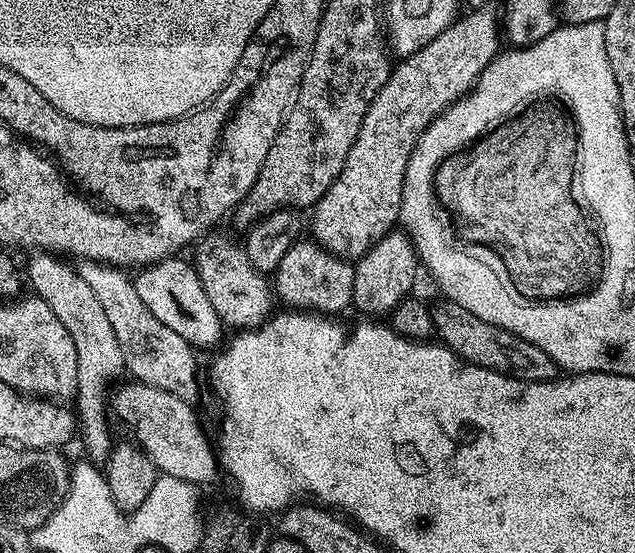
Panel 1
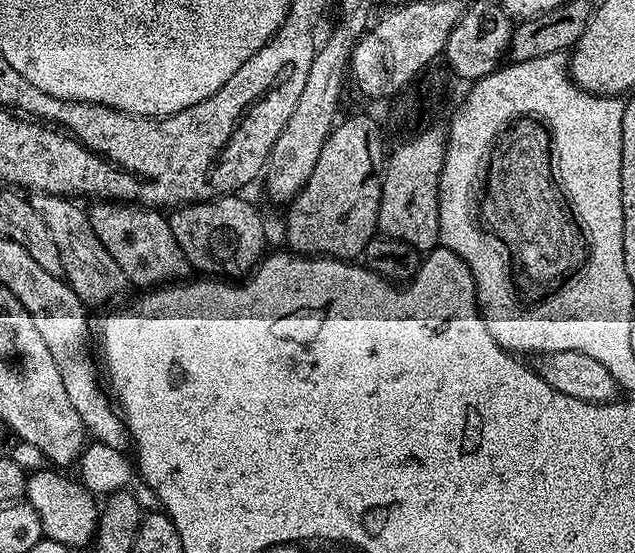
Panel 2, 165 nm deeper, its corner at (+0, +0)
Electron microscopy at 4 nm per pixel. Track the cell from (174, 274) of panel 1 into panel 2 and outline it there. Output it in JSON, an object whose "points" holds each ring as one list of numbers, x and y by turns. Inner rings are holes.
{"points":[[116,202,93,204,96,205,87,209,90,226,94,230,98,242,102,242,102,246,106,246,110,258,114,258,114,262,118,262,122,274,133,285,141,284,141,289,148,290,153,286,163,286,169,282,179,281,189,275,189,273,187,274,190,272,188,260,182,254,182,246,178,246,178,238,174,238,168,225,168,216,163,211,152,206,121,206]]}

